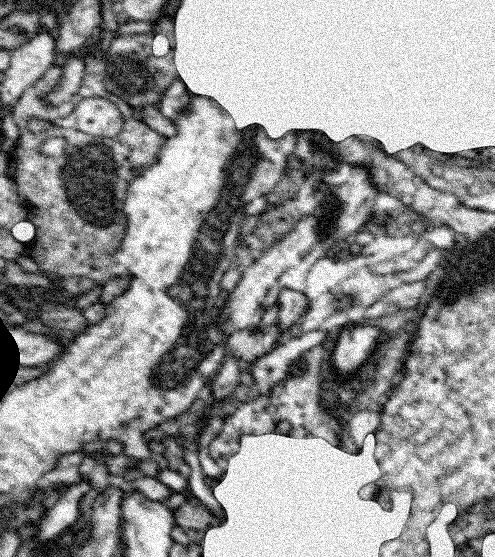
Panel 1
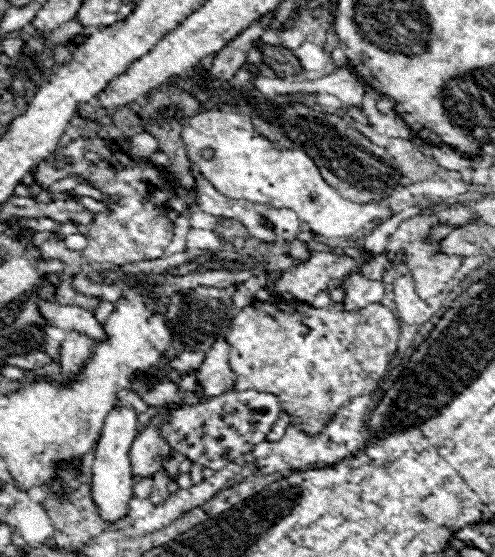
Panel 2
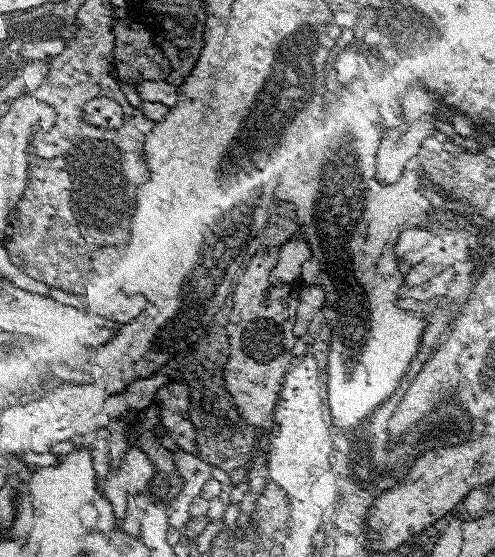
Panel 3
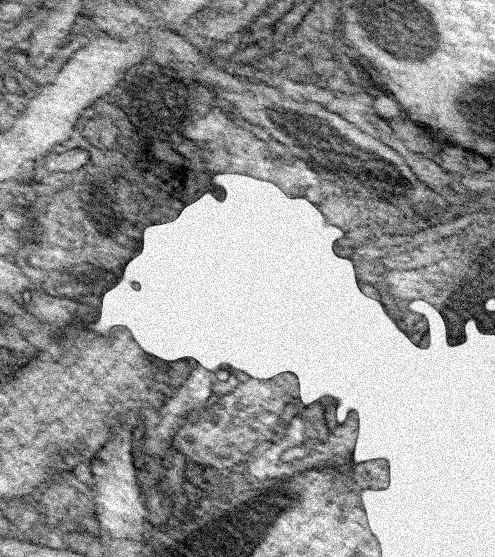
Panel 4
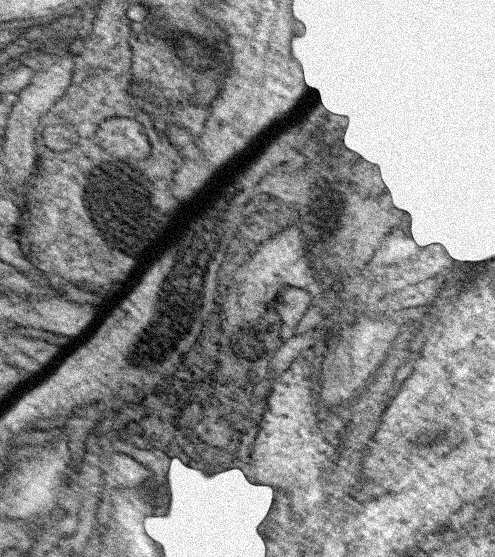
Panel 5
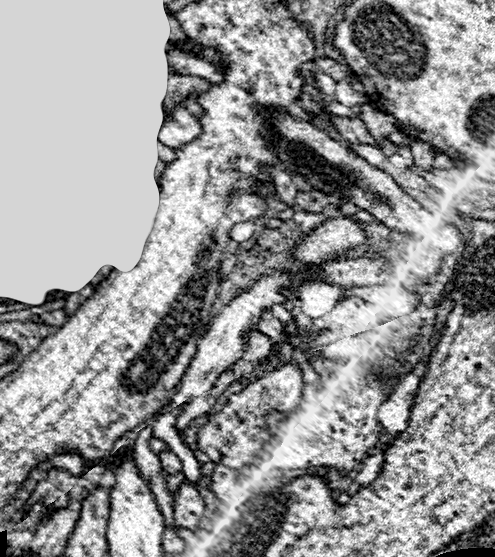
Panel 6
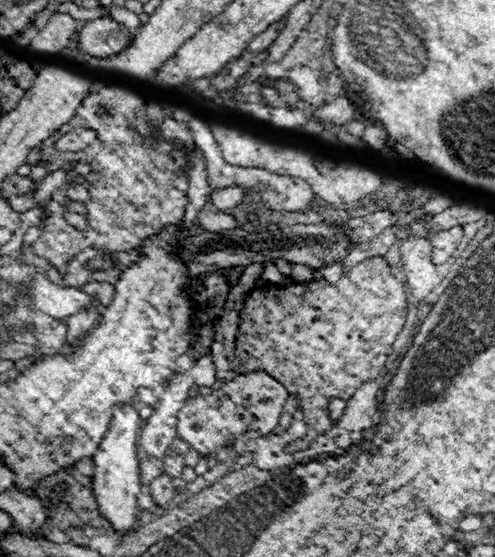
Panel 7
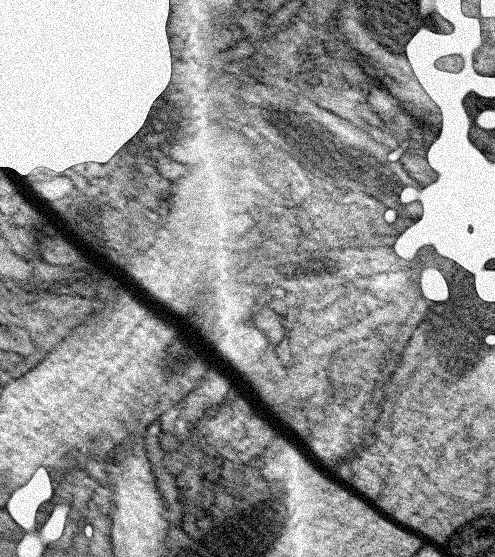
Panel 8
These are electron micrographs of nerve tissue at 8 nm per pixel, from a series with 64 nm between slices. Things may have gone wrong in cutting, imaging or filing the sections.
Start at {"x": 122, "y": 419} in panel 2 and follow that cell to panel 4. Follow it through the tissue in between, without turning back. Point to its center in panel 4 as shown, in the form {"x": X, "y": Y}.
{"x": 119, "y": 506}

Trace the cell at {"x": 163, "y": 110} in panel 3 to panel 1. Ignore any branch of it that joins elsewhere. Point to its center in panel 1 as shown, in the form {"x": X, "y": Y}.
{"x": 153, "y": 117}

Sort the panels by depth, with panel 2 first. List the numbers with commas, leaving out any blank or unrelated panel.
2, 7, 4, 8, 6, 1, 5, 3

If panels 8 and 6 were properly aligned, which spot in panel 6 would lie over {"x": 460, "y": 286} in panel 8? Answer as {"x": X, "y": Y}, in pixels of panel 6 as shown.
{"x": 467, "y": 284}

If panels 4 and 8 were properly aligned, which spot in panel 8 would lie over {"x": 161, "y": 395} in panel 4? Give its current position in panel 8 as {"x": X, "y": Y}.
{"x": 179, "y": 388}

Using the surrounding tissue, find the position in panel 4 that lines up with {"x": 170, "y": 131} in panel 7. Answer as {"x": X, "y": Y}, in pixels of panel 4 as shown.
{"x": 161, "y": 157}

